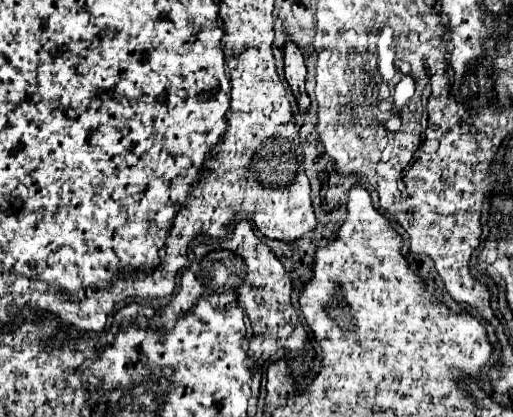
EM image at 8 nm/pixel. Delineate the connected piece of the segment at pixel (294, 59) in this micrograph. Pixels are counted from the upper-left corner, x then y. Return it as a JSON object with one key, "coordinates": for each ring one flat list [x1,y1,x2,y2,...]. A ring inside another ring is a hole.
{"coordinates":[[287,42,283,46,283,56,285,56,285,78,287,78,295,98,299,102,299,108,305,110,309,106,309,96,305,92,307,70,305,70,303,54,301,54,301,50,293,42]]}

